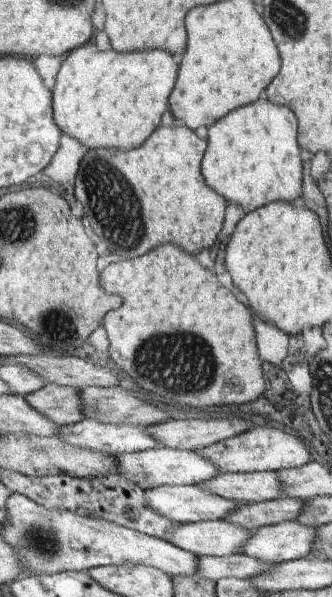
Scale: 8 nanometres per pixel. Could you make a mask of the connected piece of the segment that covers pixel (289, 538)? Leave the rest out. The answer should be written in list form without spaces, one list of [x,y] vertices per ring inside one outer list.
[[[282,522],[271,526],[260,526],[249,533],[248,539],[238,548],[238,554],[244,554],[267,564],[276,564],[310,556],[312,538],[316,528],[306,527],[293,522]]]

